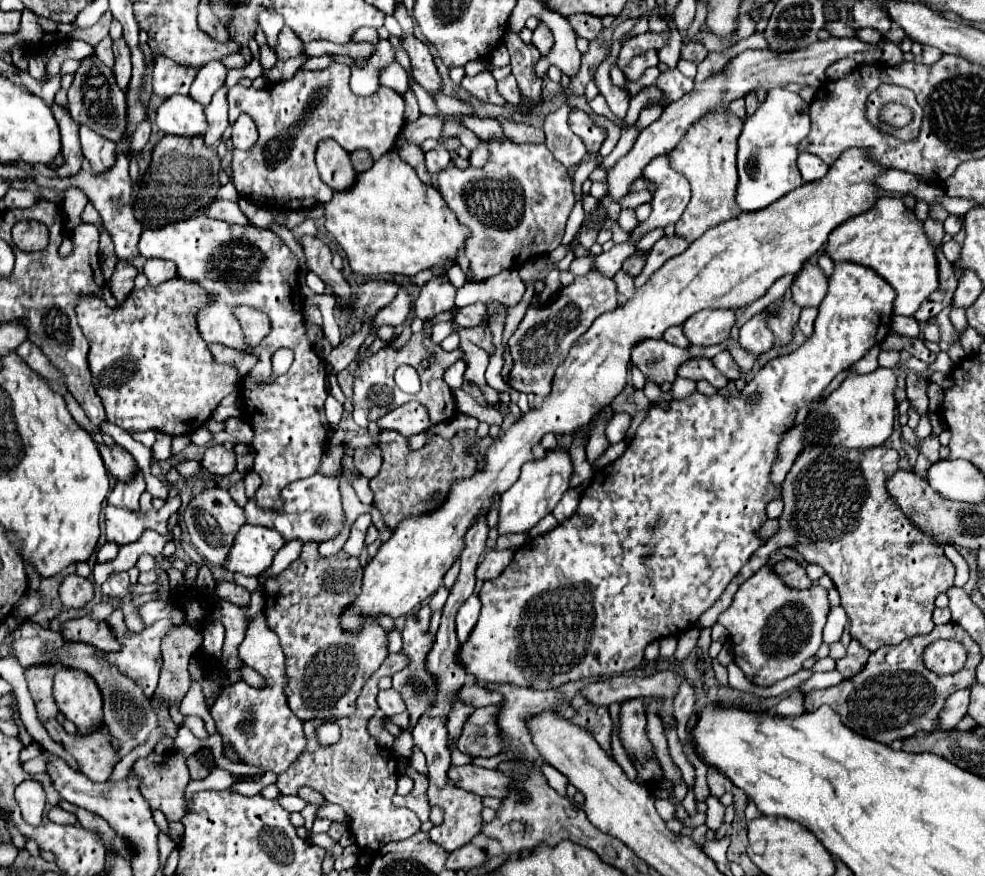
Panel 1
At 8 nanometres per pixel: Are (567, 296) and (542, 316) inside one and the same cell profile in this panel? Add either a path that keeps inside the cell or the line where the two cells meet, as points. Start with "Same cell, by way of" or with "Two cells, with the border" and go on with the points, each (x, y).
Same cell, by way of (555, 310)

